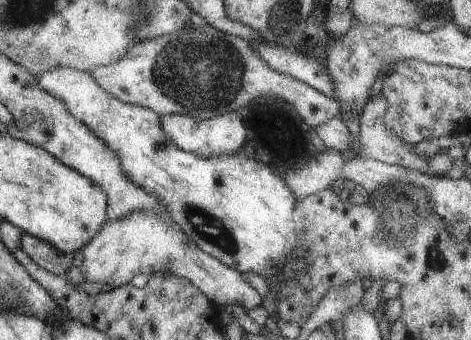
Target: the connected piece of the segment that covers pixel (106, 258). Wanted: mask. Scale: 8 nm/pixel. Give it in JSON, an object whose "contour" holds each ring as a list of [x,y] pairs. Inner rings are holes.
{"contour":[[[131,212],[119,220],[105,222],[84,247],[80,248],[83,278],[91,284],[114,289],[130,282],[136,274],[153,274],[167,271],[186,278],[215,306],[237,304],[245,311],[259,306],[261,296],[242,278],[242,273],[227,268],[220,260],[201,252],[181,230],[165,224],[155,212]]]}

